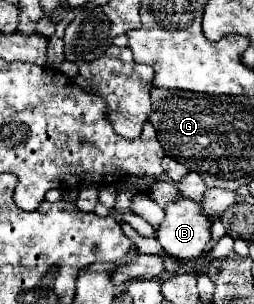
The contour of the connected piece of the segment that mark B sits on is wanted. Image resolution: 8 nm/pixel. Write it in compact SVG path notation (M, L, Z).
M178 198L164 212L166 218L156 230L162 248L178 260L198 258L212 240L212 218L202 214L202 202Z

